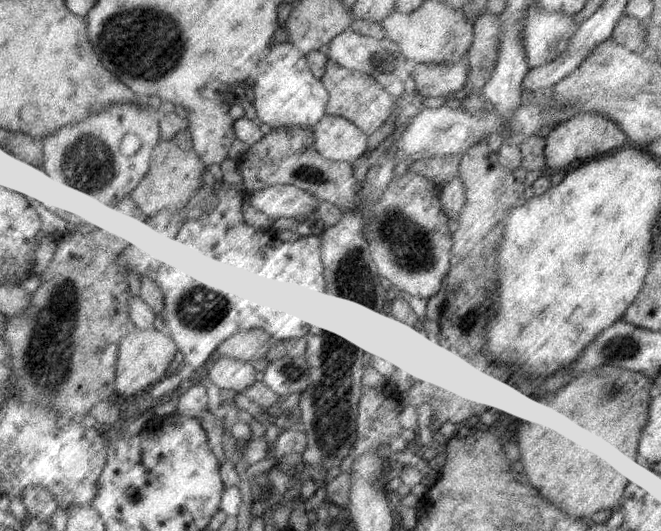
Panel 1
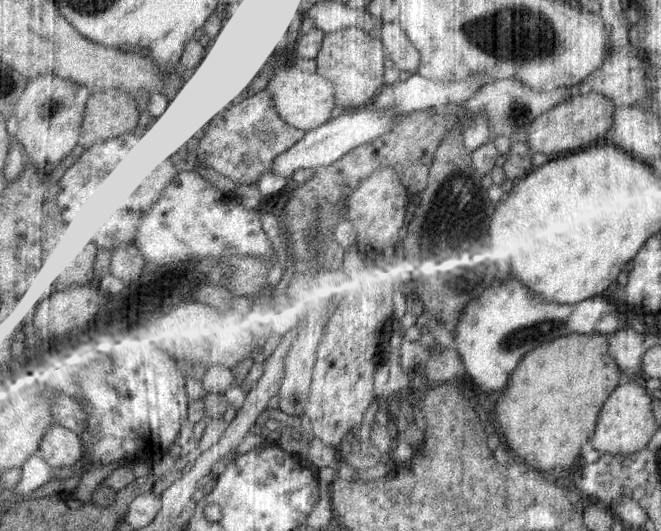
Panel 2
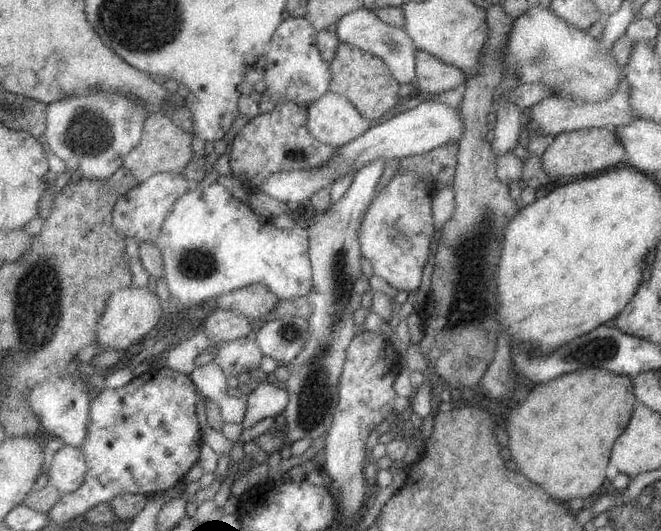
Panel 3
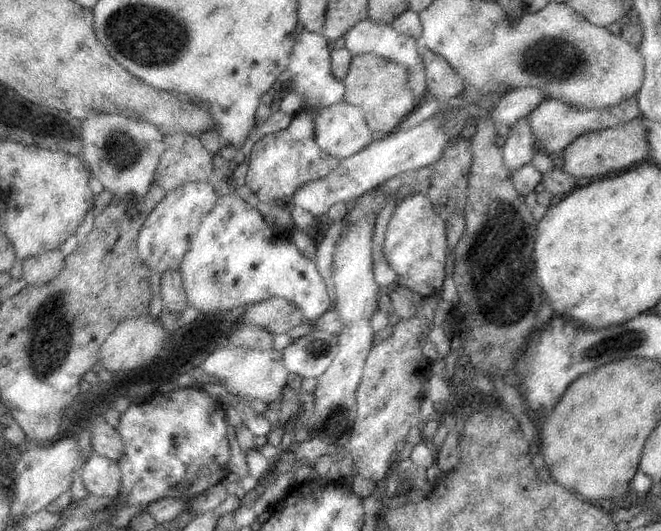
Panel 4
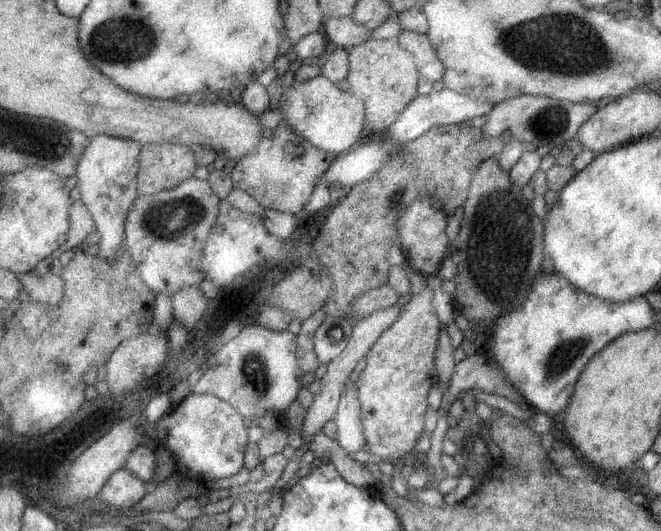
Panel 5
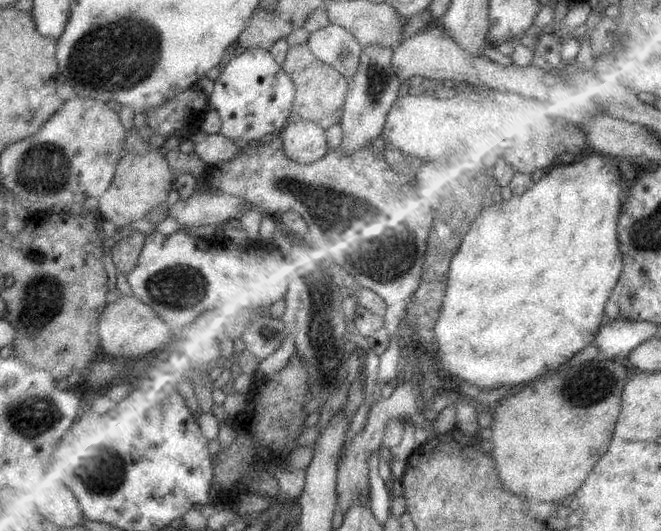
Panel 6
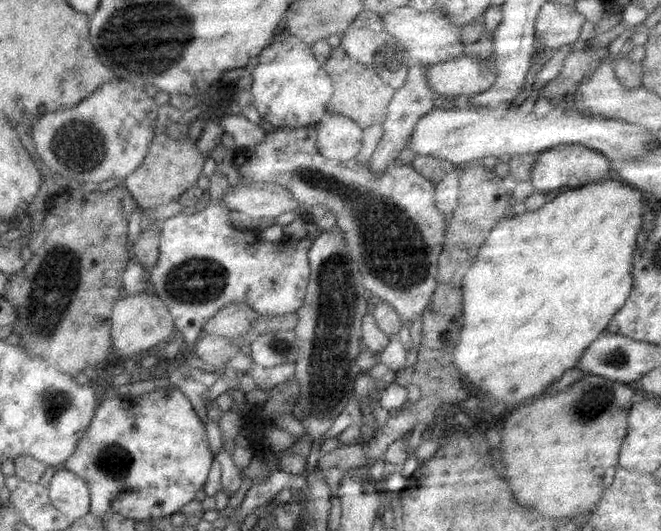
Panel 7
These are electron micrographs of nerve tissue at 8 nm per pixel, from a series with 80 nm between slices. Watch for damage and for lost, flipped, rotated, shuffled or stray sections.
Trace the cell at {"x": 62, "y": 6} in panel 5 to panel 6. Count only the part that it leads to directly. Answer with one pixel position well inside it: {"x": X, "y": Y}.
{"x": 50, "y": 3}

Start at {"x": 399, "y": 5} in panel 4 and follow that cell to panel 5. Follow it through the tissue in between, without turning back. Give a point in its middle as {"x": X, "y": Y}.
{"x": 371, "y": 10}

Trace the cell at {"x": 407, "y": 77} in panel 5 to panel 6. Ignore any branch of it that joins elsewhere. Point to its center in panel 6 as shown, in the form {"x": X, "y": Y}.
{"x": 319, "y": 93}

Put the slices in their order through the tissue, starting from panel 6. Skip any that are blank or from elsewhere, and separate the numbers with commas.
6, 7, 1, 3, 4, 2, 5

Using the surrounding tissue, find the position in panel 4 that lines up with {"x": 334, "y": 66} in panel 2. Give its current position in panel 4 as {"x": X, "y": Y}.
{"x": 365, "y": 90}

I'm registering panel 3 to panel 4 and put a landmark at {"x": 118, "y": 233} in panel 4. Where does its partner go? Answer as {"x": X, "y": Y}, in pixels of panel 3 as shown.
{"x": 87, "y": 217}

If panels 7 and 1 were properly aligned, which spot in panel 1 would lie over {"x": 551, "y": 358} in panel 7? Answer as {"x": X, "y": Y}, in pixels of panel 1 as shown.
{"x": 563, "y": 351}

